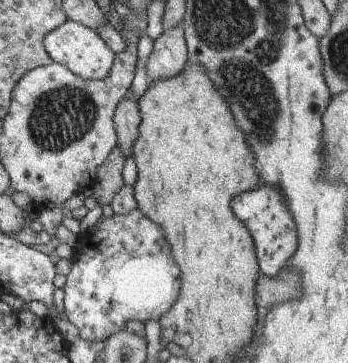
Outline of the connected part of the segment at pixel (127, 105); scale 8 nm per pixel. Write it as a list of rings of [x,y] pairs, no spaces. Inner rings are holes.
[[[123,99],[118,103],[114,115],[114,129],[116,129],[117,143],[124,157],[130,157],[134,141],[137,139],[137,130],[140,124],[140,109],[138,101]]]

